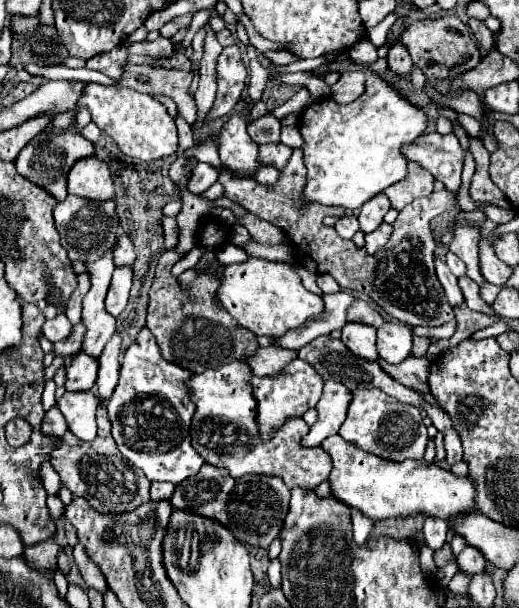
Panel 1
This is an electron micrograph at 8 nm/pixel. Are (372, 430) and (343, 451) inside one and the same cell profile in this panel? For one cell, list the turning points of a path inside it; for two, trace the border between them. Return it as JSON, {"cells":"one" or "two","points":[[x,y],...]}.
{"cells":"two","points":[[339,433],[345,440],[354,442],[364,451],[375,453],[377,456],[382,456],[389,460],[424,459]]}

